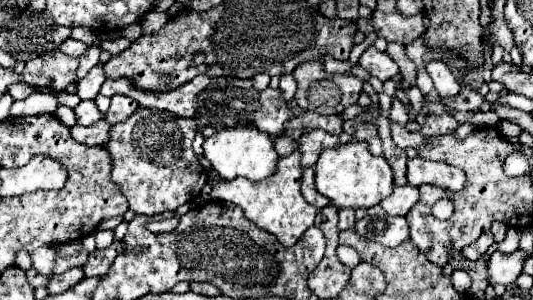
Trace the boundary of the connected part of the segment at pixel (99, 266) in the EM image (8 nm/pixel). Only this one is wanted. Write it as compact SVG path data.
M116 240L110 248L104 248L104 250L98 250L96 248L94 252L90 252L86 264L82 266L84 274L86 276L104 276L110 270L114 258L118 254L122 254L122 252L124 252L124 244L120 240Z

